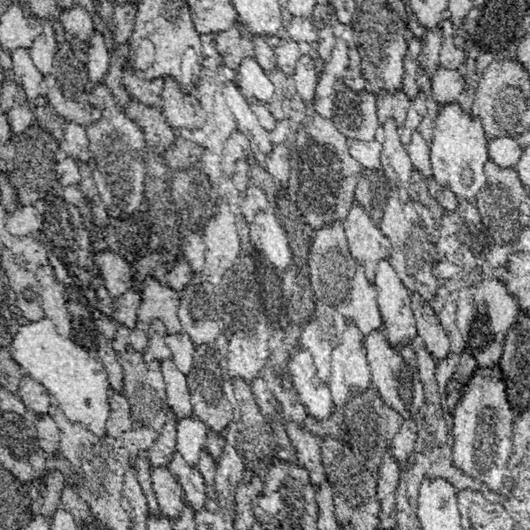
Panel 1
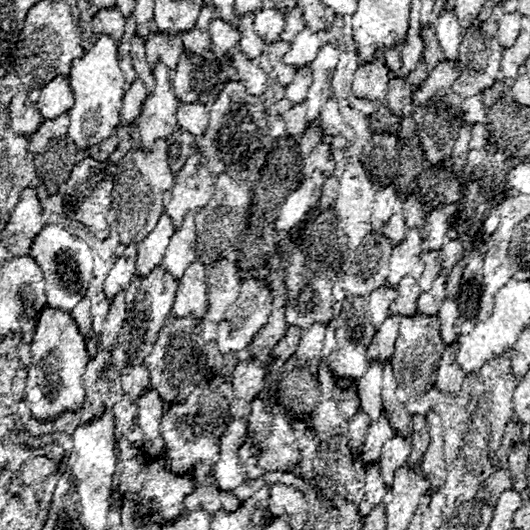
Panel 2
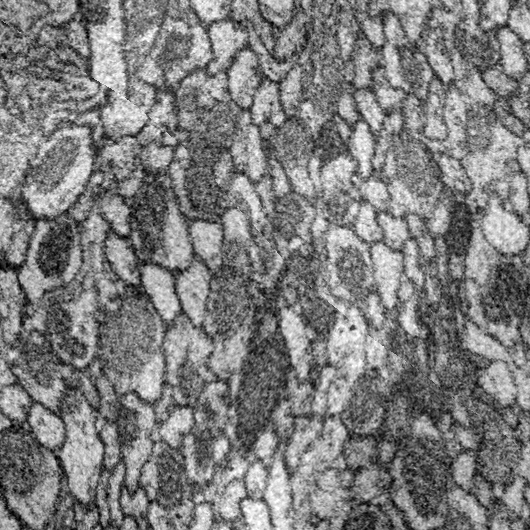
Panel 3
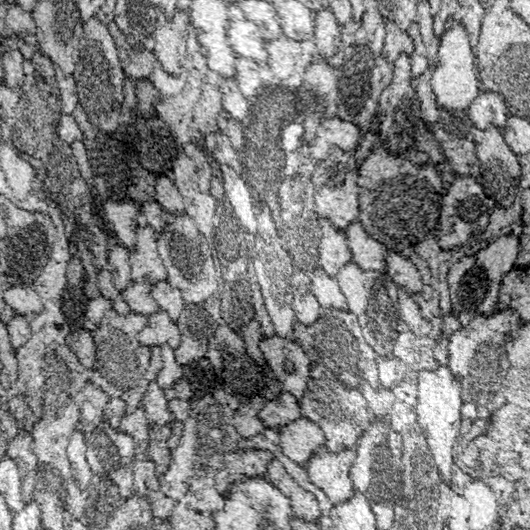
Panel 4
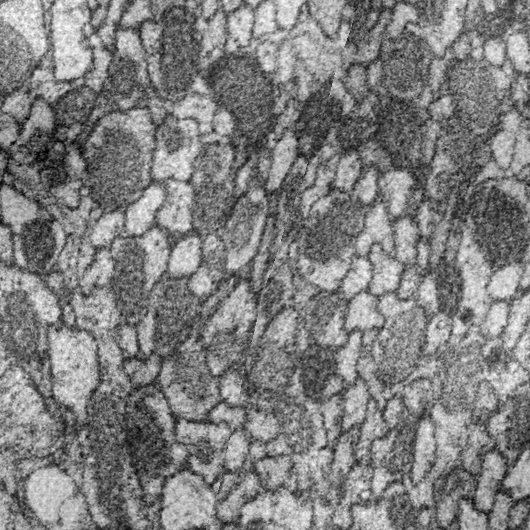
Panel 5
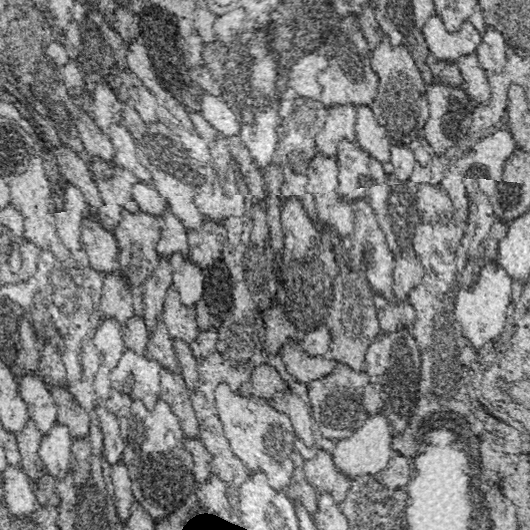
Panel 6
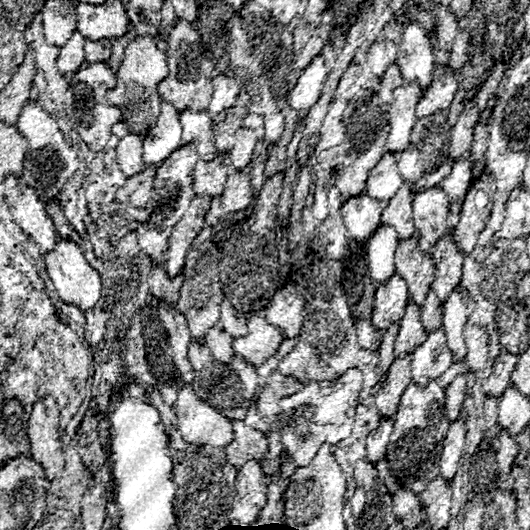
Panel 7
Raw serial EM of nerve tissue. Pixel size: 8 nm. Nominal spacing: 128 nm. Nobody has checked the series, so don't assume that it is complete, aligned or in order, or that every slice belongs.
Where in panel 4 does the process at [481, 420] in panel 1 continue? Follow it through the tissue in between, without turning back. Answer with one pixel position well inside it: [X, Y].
[474, 354]

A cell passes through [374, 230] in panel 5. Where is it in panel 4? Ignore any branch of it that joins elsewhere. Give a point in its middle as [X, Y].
[145, 258]

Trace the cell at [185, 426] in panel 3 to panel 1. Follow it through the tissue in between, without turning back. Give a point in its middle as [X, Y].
[368, 154]

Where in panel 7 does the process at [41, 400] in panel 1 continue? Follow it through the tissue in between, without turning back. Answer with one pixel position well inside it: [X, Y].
[522, 212]

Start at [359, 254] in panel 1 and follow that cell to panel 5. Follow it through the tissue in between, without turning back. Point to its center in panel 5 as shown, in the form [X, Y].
[177, 144]

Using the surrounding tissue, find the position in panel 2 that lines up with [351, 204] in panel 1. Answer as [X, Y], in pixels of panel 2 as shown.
[200, 180]

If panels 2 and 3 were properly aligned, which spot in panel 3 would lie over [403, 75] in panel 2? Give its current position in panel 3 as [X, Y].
[373, 487]

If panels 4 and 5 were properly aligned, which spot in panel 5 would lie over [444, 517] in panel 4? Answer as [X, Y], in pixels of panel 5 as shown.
[81, 504]

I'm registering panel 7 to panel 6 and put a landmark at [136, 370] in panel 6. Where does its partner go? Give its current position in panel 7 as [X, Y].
[431, 365]

